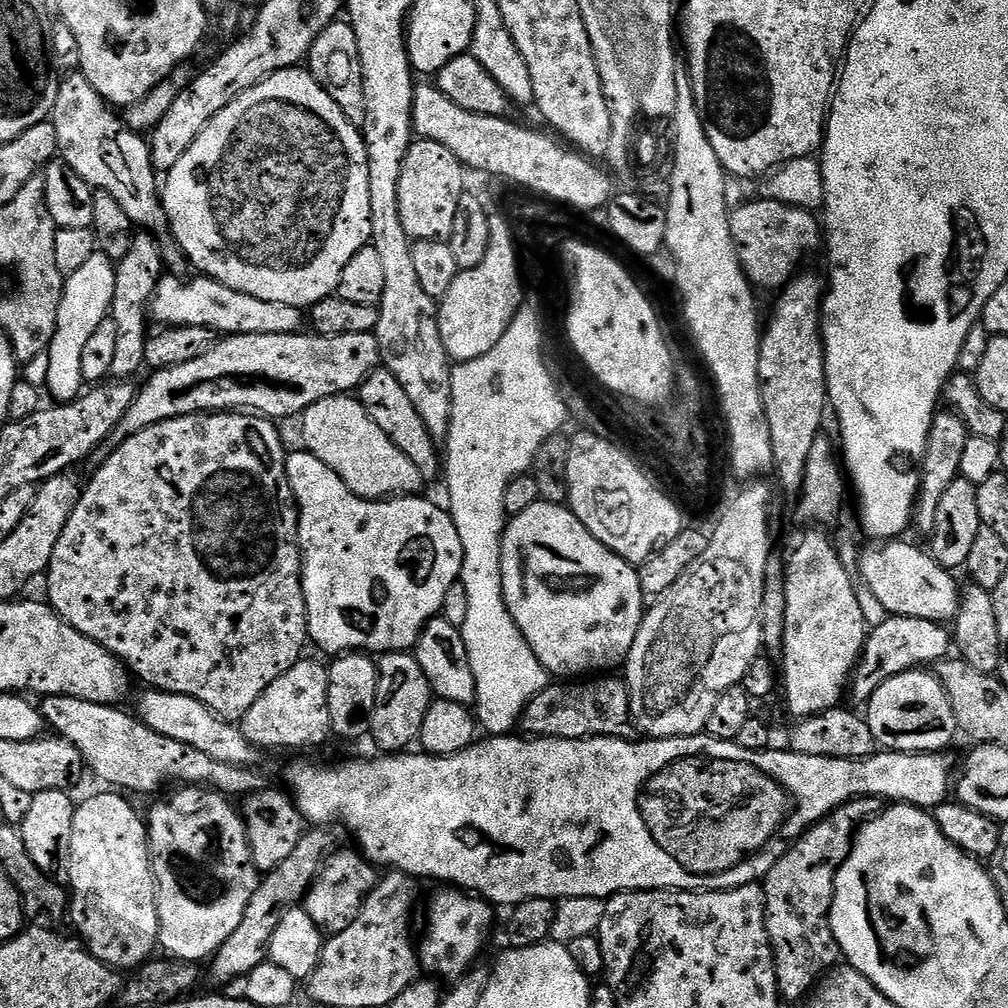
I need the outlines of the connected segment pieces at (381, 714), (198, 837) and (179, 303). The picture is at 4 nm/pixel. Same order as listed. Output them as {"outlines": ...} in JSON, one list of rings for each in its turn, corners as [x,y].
{"outlines":[[[[411,651],[385,652],[376,660],[376,697],[374,710],[368,723],[370,740],[373,740],[384,754],[400,754],[420,739],[422,721],[434,697],[432,687],[422,674],[415,655]]],[[[180,786],[169,800],[160,800],[146,812],[148,825],[148,856],[152,859],[152,873],[156,879],[156,905],[160,923],[159,947],[163,955],[173,960],[204,962],[234,934],[250,894],[258,890],[262,879],[252,861],[252,848],[248,844],[248,827],[229,797],[221,792],[199,786]]],[[[164,274],[160,279],[156,281],[156,287],[152,290],[150,297],[150,316],[157,320],[157,325],[171,326],[174,328],[181,328],[182,326],[202,326],[203,328],[211,328],[213,333],[216,334],[231,334],[237,336],[238,334],[290,334],[291,332],[300,332],[302,326],[300,326],[300,320],[302,324],[302,312],[301,309],[294,306],[286,306],[282,302],[262,302],[262,298],[250,298],[250,294],[242,294],[241,292],[235,292],[230,290],[224,284],[218,283],[216,280],[209,280],[207,278],[196,278],[200,280],[180,280],[179,275],[176,274]]]]}

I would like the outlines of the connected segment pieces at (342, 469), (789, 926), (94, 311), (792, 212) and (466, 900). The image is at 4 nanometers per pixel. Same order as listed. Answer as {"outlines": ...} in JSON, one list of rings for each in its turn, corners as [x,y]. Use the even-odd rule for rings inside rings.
{"outlines":[[[[355,395],[322,398],[304,409],[303,420],[303,447],[314,454],[314,458],[326,462],[326,466],[330,466],[330,470],[334,470],[356,496],[364,500],[383,500],[397,494],[419,493],[420,487],[426,484],[418,466],[414,466],[414,462],[410,462],[410,458],[382,434],[382,426],[370,418]]],[[[857,798],[835,808],[802,833],[764,877],[764,921],[776,960],[776,981],[785,1001],[803,1001],[822,977],[841,963],[840,947],[832,929],[836,875],[850,854],[856,829],[885,807],[885,801],[879,798]]],[[[96,251],[74,274],[64,281],[64,293],[58,306],[58,322],[54,330],[54,338],[48,345],[50,370],[46,392],[53,396],[53,401],[67,402],[81,395],[82,385],[82,350],[86,346],[90,334],[98,330],[100,323],[109,319],[114,298],[114,282],[116,281],[116,264],[103,252]]],[[[760,198],[744,204],[730,216],[730,230],[740,255],[744,275],[757,289],[783,289],[797,275],[800,256],[808,256],[822,244],[822,224],[805,208],[794,208],[782,201]],[[797,267],[797,268],[796,268]]],[[[452,886],[441,887],[441,892],[436,892],[432,896],[432,901],[428,904],[428,929],[424,932],[424,941],[418,944],[418,964],[425,973],[435,974],[437,977],[445,976],[448,982],[461,980],[469,970],[477,963],[480,951],[484,948],[484,943],[488,940],[488,931],[492,928],[493,905],[483,898],[477,898],[472,894],[465,894]]]]}

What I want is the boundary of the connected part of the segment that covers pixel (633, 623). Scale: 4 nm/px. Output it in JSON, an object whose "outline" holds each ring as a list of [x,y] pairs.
{"outline":[[[540,499],[534,506],[530,506],[530,510],[522,510],[522,514],[511,517],[504,525],[500,558],[502,594],[506,602],[506,610],[510,610],[510,618],[514,618],[518,630],[526,638],[530,650],[534,650],[538,662],[548,673],[556,678],[584,678],[589,674],[607,673],[604,672],[607,668],[612,668],[615,664],[623,665],[627,661],[646,611],[646,597],[642,594],[639,571],[633,565],[627,564],[618,554],[614,554],[606,546],[602,546],[602,542],[598,542],[598,538],[594,538],[594,534],[590,534],[590,530],[586,530],[586,526],[582,526],[582,522],[573,514],[571,508],[564,504],[547,504],[546,501]]]}

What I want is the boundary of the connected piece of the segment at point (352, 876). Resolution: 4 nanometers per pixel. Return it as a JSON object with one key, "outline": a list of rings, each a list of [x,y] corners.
{"outline":[[[333,851],[331,855],[324,861],[324,867],[320,873],[316,875],[315,882],[308,890],[308,895],[304,897],[302,906],[310,914],[310,918],[314,918],[314,926],[318,926],[320,931],[328,936],[336,936],[342,930],[346,930],[346,926],[350,926],[354,922],[354,918],[358,918],[358,914],[362,910],[362,906],[366,902],[366,898],[375,890],[378,883],[377,869],[370,861],[364,859],[359,851],[339,852]]]}

